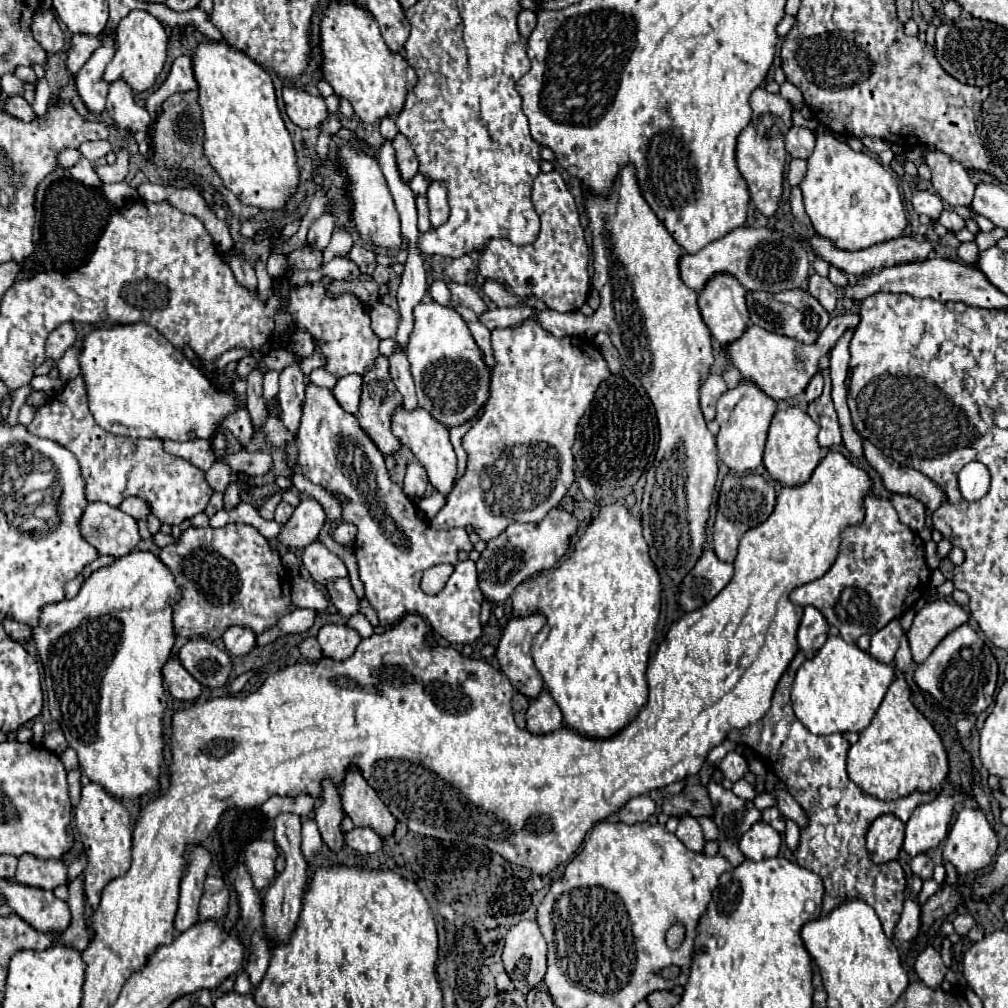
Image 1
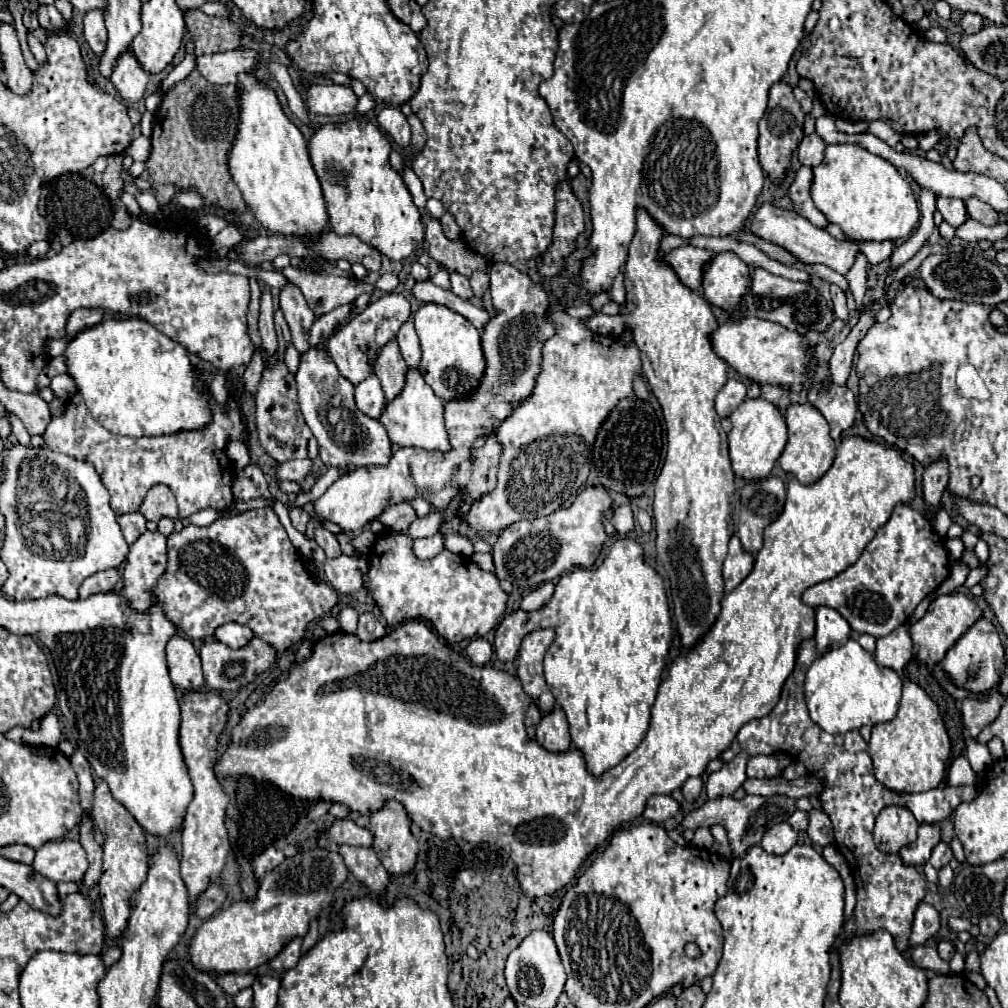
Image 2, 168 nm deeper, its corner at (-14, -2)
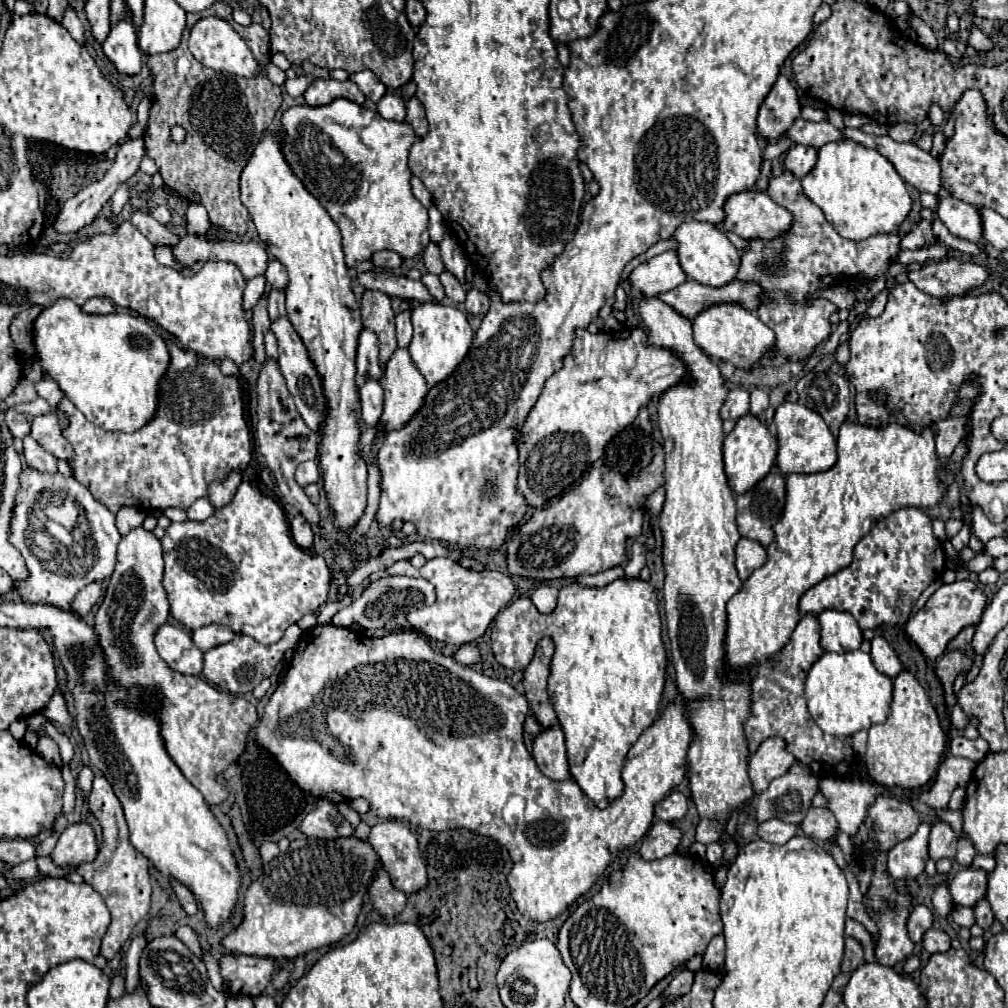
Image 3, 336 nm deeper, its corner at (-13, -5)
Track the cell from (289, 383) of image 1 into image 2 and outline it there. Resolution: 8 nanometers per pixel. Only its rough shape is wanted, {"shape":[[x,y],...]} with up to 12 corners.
{"shape":[[292,281],[280,289],[280,309],[300,353],[310,347],[306,331],[316,321]]}

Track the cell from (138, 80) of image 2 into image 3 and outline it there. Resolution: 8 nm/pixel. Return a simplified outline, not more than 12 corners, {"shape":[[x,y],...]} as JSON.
{"shape":[[131,20],[111,26],[103,52],[119,74],[141,72]]}

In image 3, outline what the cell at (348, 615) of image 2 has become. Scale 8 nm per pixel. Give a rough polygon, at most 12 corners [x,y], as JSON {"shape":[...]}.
{"shape":[[247,480],[161,544],[171,618],[275,644],[325,558]]}

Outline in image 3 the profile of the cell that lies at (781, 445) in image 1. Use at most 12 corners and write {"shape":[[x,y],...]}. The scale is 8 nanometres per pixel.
{"shape":[[793,402],[775,412],[777,466],[817,474],[837,460],[823,418]]}

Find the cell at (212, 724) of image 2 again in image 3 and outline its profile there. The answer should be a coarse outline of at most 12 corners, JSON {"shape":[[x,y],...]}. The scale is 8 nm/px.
{"shape":[[159,538],[119,542],[95,616],[107,676],[159,686],[165,748],[209,808],[257,710],[159,658]]}

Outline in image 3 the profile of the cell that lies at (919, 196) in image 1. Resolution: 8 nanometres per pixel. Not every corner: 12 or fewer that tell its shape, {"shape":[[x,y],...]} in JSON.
{"shape":[[955,196],[941,200],[937,216],[953,236],[983,242],[975,206]]}

